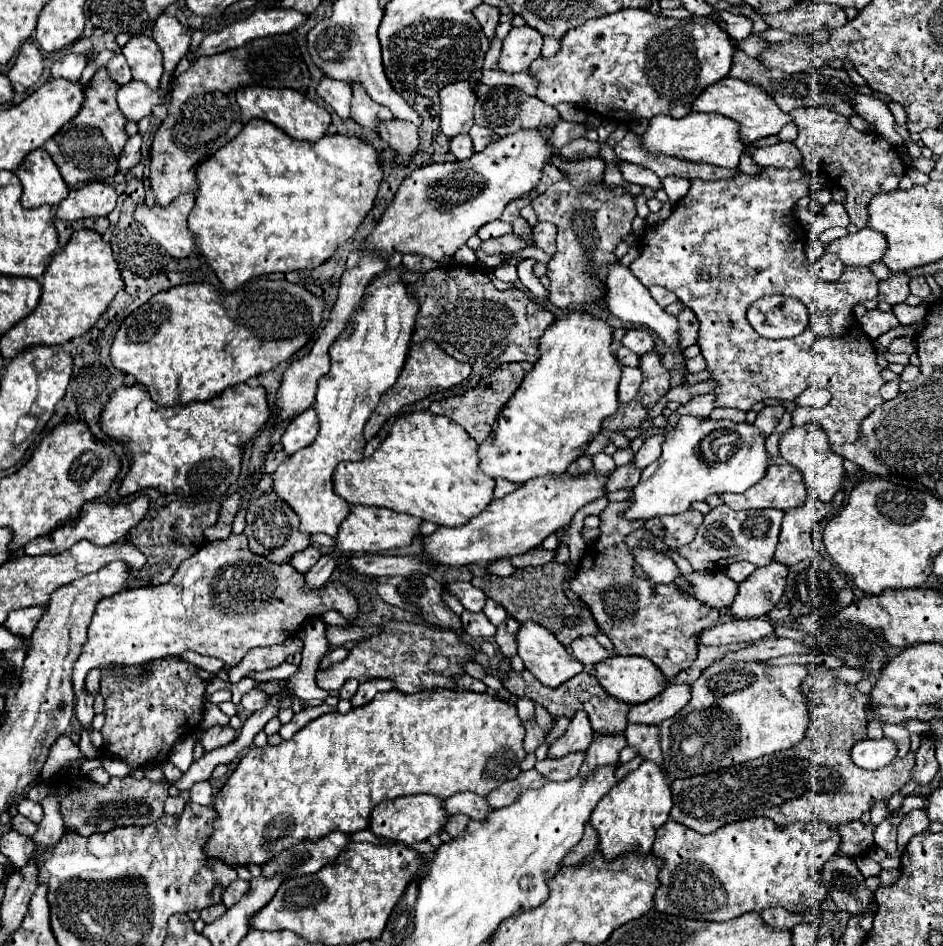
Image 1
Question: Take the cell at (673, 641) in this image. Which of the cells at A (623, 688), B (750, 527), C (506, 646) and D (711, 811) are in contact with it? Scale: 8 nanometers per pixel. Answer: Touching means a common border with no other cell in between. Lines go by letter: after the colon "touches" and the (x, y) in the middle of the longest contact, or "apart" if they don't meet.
A: touches (646, 659)
B: touches (693, 537)
C: apart
D: apart

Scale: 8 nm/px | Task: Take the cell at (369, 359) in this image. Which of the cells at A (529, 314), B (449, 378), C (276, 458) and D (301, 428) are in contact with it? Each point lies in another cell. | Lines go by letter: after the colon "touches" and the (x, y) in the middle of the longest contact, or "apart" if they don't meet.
A: touches (417, 311)
B: touches (384, 393)
C: touches (279, 465)
D: touches (316, 434)

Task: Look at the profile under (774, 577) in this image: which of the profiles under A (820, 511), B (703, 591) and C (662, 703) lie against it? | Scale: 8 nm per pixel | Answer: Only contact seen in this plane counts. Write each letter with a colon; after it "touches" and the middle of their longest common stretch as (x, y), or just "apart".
A: touches (780, 562)
B: touches (734, 596)
C: apart

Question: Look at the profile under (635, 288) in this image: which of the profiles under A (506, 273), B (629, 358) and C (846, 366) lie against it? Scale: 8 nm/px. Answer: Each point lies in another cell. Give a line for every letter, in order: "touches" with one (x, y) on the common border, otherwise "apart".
A: apart
B: apart
C: touches (637, 279)

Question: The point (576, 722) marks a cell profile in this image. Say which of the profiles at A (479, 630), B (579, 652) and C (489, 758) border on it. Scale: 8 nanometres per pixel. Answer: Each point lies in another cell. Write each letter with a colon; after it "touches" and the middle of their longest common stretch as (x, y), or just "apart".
A: apart
B: apart
C: apart

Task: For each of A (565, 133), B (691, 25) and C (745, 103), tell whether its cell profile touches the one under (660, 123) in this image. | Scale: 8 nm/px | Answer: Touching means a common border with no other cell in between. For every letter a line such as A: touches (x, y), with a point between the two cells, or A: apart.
A: apart
B: touches (670, 115)
C: touches (726, 117)

